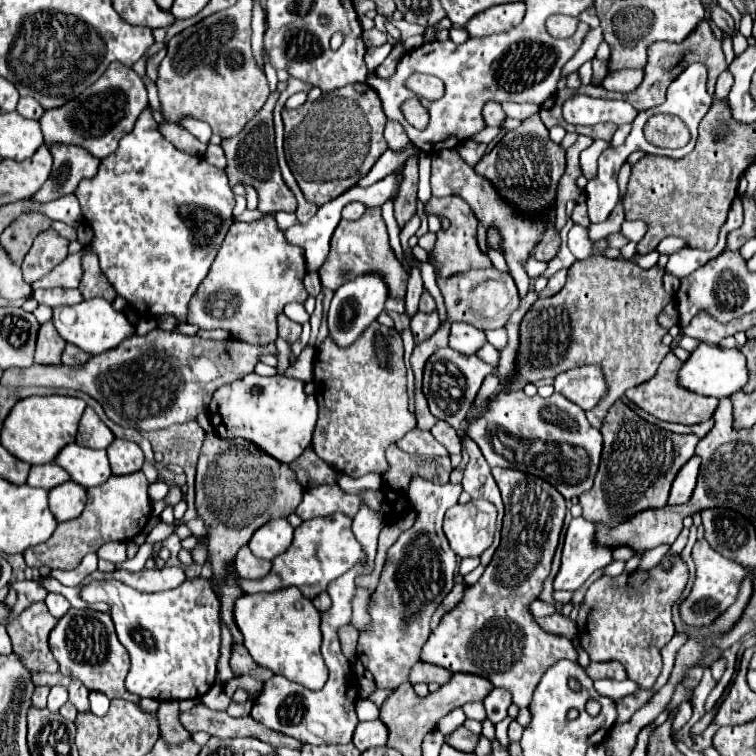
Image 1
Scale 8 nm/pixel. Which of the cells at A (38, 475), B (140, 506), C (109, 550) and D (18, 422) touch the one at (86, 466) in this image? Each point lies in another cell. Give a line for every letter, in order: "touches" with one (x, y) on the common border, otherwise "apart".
A: touches (63, 468)
B: touches (99, 485)
C: apart
D: touches (62, 448)

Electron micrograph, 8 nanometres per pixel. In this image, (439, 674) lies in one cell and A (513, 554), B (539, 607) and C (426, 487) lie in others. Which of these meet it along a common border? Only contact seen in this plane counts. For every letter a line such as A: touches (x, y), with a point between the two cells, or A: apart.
A: touches (437, 665)
B: apart
C: touches (410, 670)

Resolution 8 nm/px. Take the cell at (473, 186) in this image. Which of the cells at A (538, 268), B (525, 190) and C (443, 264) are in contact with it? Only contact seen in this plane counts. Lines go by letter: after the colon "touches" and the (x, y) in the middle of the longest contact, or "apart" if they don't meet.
A: touches (526, 269)
B: touches (496, 188)
C: touches (462, 199)

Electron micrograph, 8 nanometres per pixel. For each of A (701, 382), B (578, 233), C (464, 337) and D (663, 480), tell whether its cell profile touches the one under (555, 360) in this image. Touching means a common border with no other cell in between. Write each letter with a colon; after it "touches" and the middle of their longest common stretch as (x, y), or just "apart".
A: apart
B: touches (585, 258)
C: apart
D: touches (607, 411)

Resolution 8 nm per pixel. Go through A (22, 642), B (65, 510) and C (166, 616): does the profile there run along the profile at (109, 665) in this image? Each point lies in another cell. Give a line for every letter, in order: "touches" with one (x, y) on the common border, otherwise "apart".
A: touches (50, 648)
B: apart
C: touches (128, 655)

